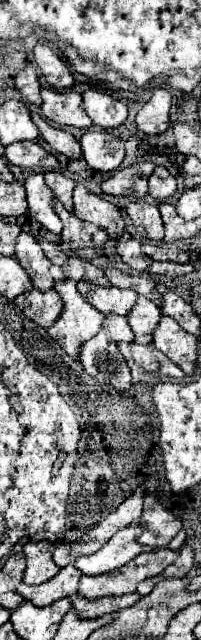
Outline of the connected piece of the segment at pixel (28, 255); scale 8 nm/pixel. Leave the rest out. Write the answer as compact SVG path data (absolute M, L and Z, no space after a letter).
M20 233L18 243L16 243L16 259L28 271L34 287L40 291L54 289L56 281L66 279L62 269L48 261L40 243L30 233Z

